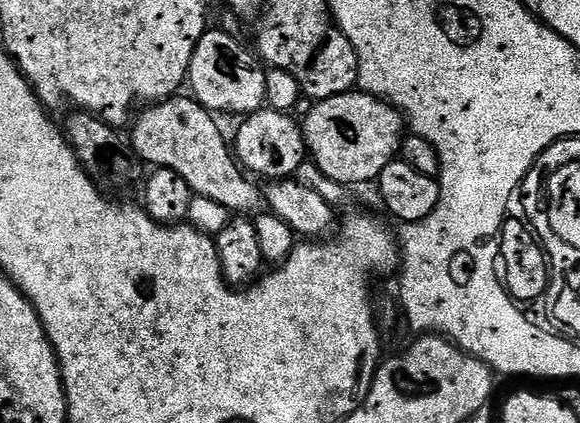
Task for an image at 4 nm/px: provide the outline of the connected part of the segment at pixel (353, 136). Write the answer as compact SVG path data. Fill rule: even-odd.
M363 92L339 94L333 98L317 101L316 106L305 118L302 118L304 139L308 145L311 161L326 177L339 182L341 187L360 186L363 182L375 183L386 164L397 161L400 146L406 137L406 119L396 107L383 98Z

